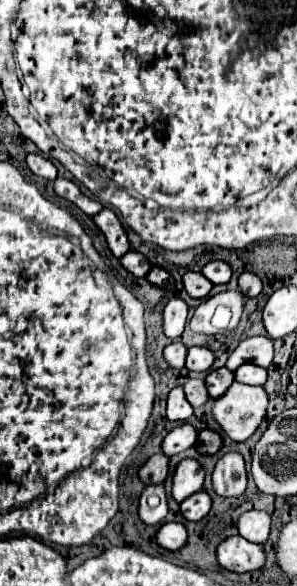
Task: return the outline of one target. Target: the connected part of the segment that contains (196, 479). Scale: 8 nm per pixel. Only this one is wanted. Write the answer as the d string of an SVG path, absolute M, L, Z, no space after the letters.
M184 459L178 463L174 473L174 485L172 485L172 497L182 503L190 495L198 493L204 485L204 469L196 459Z

